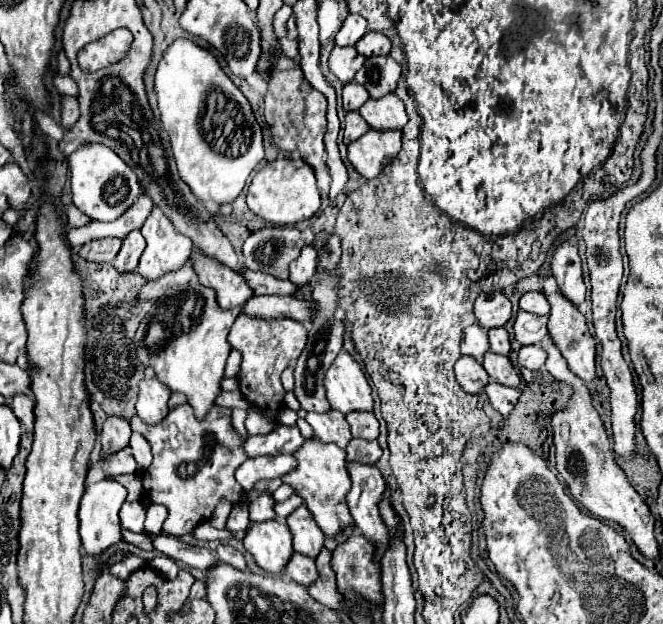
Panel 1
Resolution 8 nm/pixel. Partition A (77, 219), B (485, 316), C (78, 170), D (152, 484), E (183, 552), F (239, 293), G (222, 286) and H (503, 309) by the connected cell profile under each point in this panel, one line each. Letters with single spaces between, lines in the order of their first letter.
A
B H
C
D
E
F G

